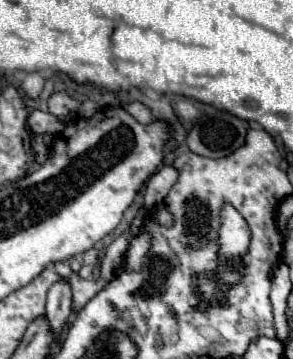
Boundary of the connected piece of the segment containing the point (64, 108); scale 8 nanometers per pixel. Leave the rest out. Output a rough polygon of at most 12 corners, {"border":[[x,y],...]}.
{"border":[[54,93],[48,99],[48,111],[60,121],[78,103],[66,93]]}

